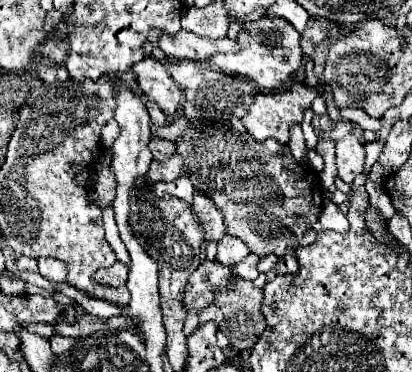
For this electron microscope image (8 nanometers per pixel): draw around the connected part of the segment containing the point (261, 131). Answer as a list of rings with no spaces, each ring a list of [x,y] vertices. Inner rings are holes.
[[[294,82],[294,84],[288,84],[286,88],[282,90],[276,90],[276,92],[268,92],[268,94],[256,94],[252,106],[248,108],[248,114],[242,118],[246,130],[250,136],[254,136],[258,142],[264,142],[266,138],[276,138],[278,142],[286,144],[288,142],[288,136],[290,136],[290,126],[292,124],[298,124],[302,120],[302,114],[304,110],[312,104],[312,100],[318,96],[316,88],[308,86],[308,84],[300,84],[300,82]]]

